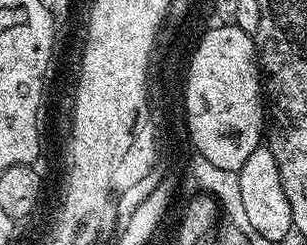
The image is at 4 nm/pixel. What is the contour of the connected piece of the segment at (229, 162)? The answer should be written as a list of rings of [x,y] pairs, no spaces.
[[[233,25],[229,31],[208,35],[201,52],[196,52],[196,67],[190,76],[191,103],[187,115],[187,130],[191,145],[209,164],[238,172],[253,150],[260,146],[265,134],[265,86],[261,81],[259,60],[255,52],[255,39]]]

